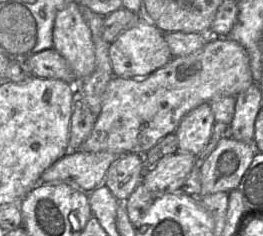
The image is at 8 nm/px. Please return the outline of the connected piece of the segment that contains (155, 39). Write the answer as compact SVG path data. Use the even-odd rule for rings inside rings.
M142 18L120 34L109 47L113 73L123 79L143 78L164 67L172 58L170 48L161 32L151 21Z

